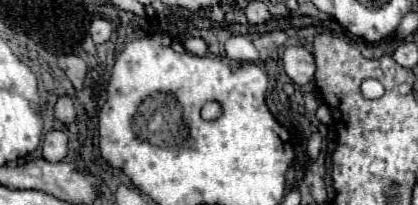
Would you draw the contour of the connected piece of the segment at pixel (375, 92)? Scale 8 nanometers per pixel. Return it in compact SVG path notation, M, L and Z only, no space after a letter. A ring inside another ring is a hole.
M366 80L362 82L362 96L364 98L380 98L384 94L384 88L378 80Z

